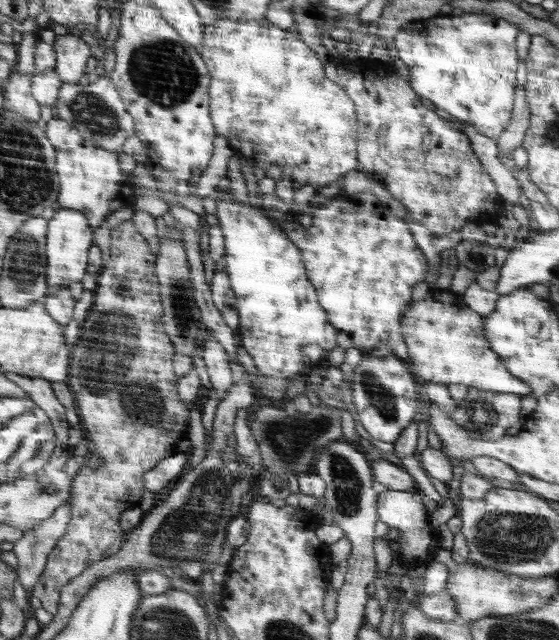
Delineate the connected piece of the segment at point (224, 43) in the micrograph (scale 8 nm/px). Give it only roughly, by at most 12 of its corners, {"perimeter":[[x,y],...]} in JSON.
{"perimeter":[[203,24],[212,122],[319,189],[356,170],[346,89],[291,30]]}

